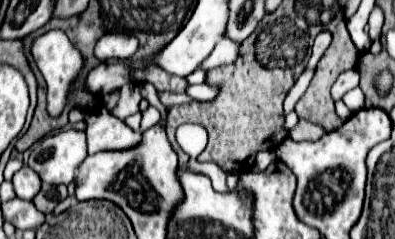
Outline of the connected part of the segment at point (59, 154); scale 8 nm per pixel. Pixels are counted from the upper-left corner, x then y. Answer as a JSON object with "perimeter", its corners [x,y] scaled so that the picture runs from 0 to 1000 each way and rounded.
{"perimeter":[[[157,544],[86,603],[71,695],[116,770],[177,770],[197,686],[218,661],[218,561],[203,544]]]}

